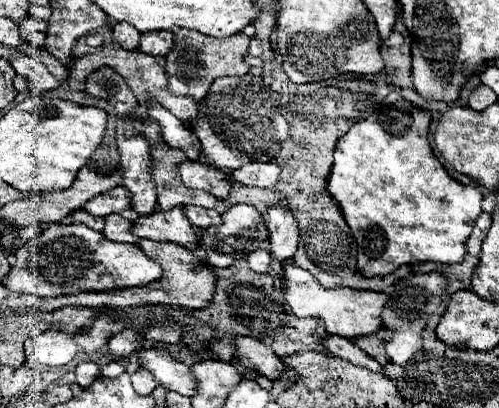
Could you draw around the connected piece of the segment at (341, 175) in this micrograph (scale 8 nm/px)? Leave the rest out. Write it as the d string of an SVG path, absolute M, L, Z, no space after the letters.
M390 93L372 119L358 121L342 135L334 149L334 165L328 179L328 193L338 201L348 227L358 243L358 271L364 277L388 275L400 265L416 261L460 263L466 255L464 243L472 225L482 213L482 193L452 179L428 145L428 121L432 115Z

